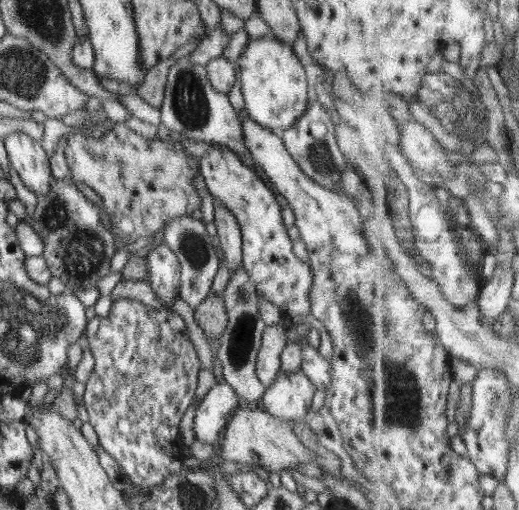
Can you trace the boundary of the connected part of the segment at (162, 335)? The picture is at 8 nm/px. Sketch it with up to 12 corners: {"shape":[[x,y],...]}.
{"shape":[[120,297],[86,329],[83,404],[132,485],[182,468],[184,319]]}

